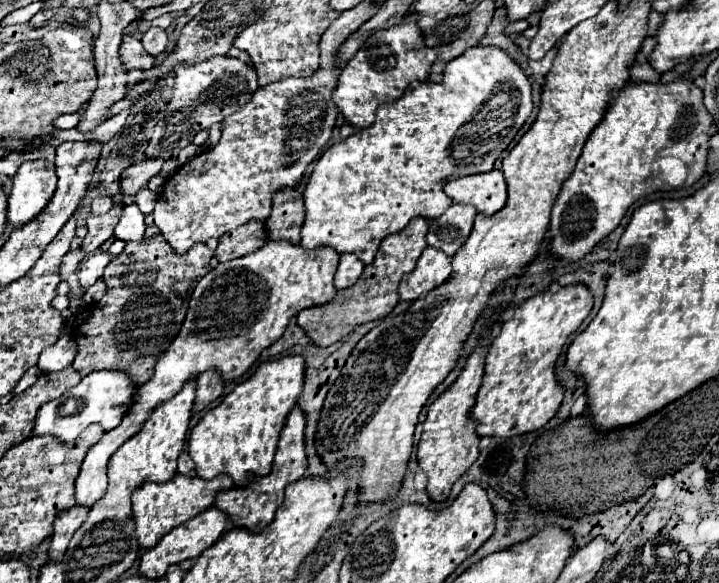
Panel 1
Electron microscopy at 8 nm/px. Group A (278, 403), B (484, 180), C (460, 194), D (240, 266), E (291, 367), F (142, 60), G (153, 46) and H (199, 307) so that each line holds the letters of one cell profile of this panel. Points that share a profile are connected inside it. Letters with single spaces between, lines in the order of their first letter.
A E
B C
D H
F
G

